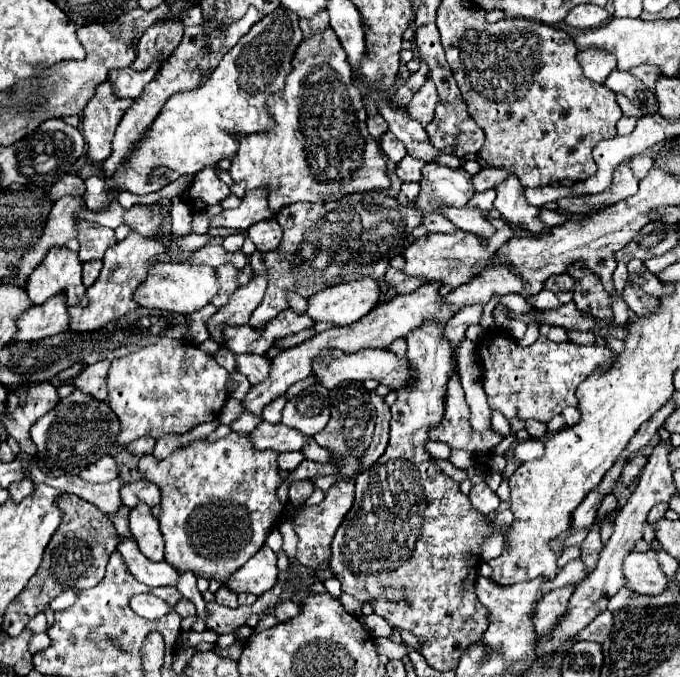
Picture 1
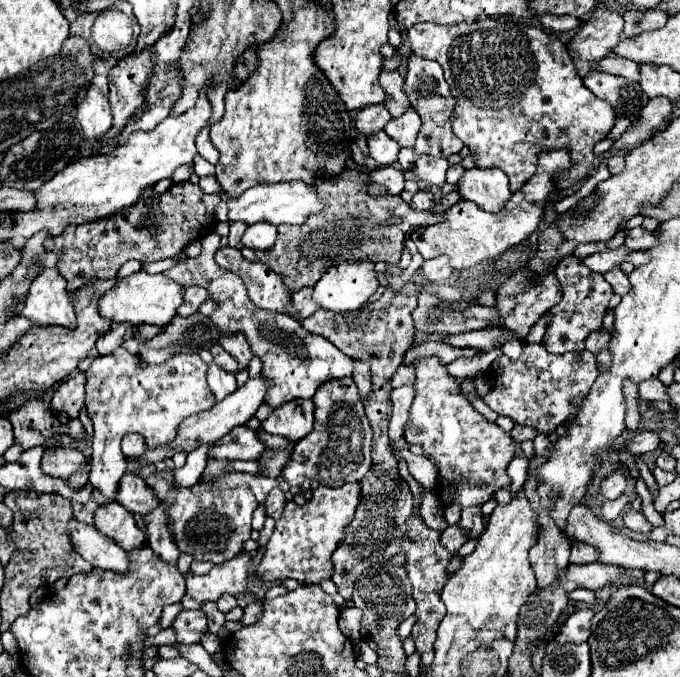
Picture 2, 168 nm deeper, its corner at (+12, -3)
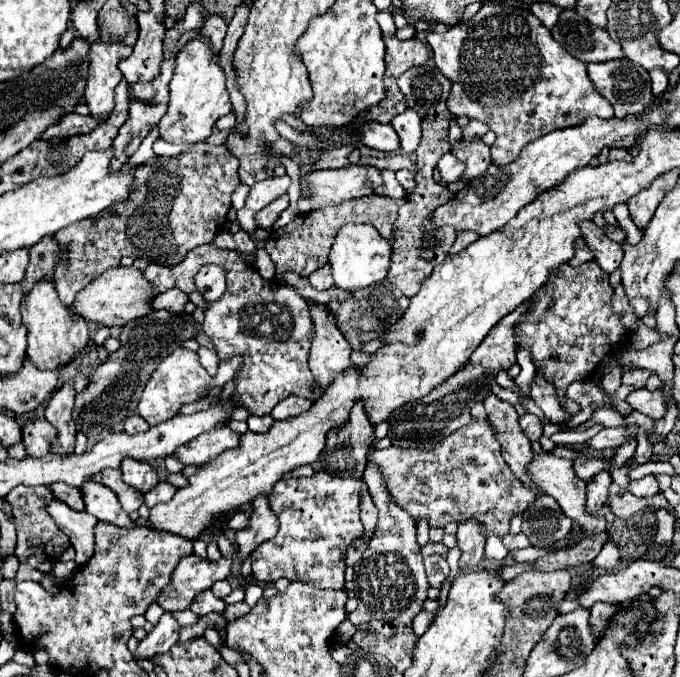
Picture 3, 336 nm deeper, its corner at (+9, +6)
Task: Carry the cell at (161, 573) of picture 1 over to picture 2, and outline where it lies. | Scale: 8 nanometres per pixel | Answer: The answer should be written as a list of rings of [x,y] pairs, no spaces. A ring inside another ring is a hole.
[[[70,520],[68,536],[76,552],[94,568],[116,572],[128,570],[128,554],[118,544],[112,544],[108,536],[100,536],[100,532],[96,532],[96,528],[92,528],[90,524]]]

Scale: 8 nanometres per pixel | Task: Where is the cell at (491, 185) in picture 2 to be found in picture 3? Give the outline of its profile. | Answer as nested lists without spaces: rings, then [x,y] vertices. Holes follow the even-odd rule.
[[[479,139],[471,141],[471,143],[459,143],[455,149],[455,155],[459,161],[465,163],[465,171],[461,175],[461,183],[469,183],[471,179],[483,175],[487,171],[487,167],[491,165],[491,153],[489,147],[485,143],[481,143]]]

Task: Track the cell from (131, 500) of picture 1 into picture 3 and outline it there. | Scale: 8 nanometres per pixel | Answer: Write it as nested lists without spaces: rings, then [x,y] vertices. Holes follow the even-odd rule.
[[[123,459],[121,471],[123,471],[123,481],[129,487],[135,487],[141,493],[147,493],[147,491],[155,489],[155,485],[159,483],[157,471],[149,463],[145,463],[145,461]]]

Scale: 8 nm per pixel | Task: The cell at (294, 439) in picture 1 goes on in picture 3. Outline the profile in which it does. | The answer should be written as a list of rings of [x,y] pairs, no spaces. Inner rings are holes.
[[[217,427],[215,431],[207,431],[207,435],[199,435],[191,443],[179,447],[175,455],[185,463],[185,465],[201,465],[209,459],[215,459],[221,455],[225,449],[235,449],[239,447],[239,433],[235,433],[231,427]]]

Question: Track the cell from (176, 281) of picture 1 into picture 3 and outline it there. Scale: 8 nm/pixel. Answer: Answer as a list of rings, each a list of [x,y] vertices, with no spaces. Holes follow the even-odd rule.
[[[133,265],[131,267],[117,267],[117,269],[105,271],[99,279],[89,283],[77,295],[75,303],[71,305],[71,311],[75,311],[75,315],[81,315],[85,319],[99,321],[107,327],[125,325],[131,319],[139,319],[139,317],[155,311],[151,291],[153,291],[153,287],[151,287],[151,283],[147,283],[147,279],[143,279],[143,271],[139,271]]]

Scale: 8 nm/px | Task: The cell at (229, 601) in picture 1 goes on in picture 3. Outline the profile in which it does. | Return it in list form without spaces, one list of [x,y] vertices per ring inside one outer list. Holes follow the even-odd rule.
[[[207,589],[207,591],[203,591],[203,593],[199,595],[199,599],[193,601],[191,611],[197,613],[199,617],[203,617],[203,615],[213,613],[213,611],[215,611],[215,613],[223,613],[225,607],[227,607],[227,603],[225,603],[223,599],[219,599],[219,597],[215,597],[211,589]]]

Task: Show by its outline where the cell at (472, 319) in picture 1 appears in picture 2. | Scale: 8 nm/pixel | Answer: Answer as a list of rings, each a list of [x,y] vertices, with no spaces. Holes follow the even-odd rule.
[[[420,358],[416,376],[416,398],[410,408],[404,440],[408,444],[420,444],[426,456],[434,462],[440,506],[482,506],[494,498],[496,490],[512,484],[506,470],[516,454],[516,442],[496,422],[486,420],[462,394],[458,394],[458,382],[446,372],[438,358]]]

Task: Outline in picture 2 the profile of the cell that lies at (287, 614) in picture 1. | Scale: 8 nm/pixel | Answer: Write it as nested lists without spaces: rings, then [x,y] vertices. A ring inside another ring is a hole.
[[[250,602],[250,604],[244,608],[244,616],[240,618],[240,624],[244,624],[244,626],[254,624],[254,622],[260,618],[260,612],[262,612],[262,606],[256,604],[256,602]]]

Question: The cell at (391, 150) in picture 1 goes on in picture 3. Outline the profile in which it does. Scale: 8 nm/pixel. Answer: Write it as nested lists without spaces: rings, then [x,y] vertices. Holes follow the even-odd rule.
[[[369,121],[361,129],[361,143],[371,149],[377,149],[377,151],[391,153],[399,147],[399,137],[389,123]]]

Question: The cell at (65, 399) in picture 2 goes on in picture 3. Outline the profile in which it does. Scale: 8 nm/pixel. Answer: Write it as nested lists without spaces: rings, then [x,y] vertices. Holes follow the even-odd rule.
[[[65,383],[61,389],[57,389],[45,409],[47,421],[57,429],[59,439],[55,445],[57,453],[71,453],[75,445],[75,423],[71,419],[73,403],[75,403],[75,387],[73,383]]]

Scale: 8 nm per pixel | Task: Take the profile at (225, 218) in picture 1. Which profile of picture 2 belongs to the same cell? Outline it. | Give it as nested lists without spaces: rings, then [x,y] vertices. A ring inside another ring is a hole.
[[[298,180],[290,184],[258,184],[254,188],[248,188],[240,198],[232,198],[228,206],[230,222],[236,220],[242,220],[246,224],[272,222],[274,226],[278,226],[278,224],[304,224],[308,216],[324,210],[326,202],[318,196],[318,190],[314,186],[308,186],[306,182]]]

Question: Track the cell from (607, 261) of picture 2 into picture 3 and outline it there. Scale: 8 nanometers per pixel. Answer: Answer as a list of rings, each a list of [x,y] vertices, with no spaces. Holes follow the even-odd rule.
[[[579,241],[577,243],[577,249],[575,249],[575,257],[569,261],[569,265],[583,265],[583,263],[587,263],[587,261],[593,261],[595,259],[595,255],[593,255],[593,251],[591,251],[591,247],[587,245],[587,243],[583,243],[583,241]]]

